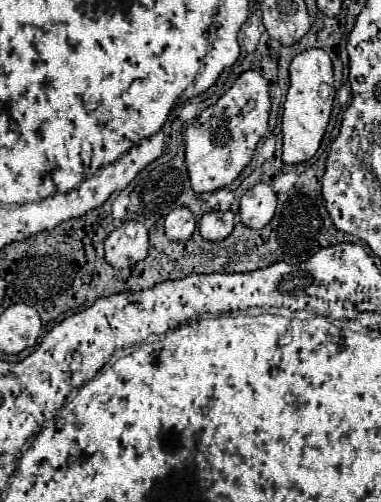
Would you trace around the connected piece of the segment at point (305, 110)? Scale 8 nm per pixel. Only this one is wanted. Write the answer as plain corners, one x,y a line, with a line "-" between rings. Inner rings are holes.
311,48
297,54
289,66
289,92
283,104
281,132
283,133
283,162
301,164
315,156
331,118
331,104
335,96
331,58
321,48

